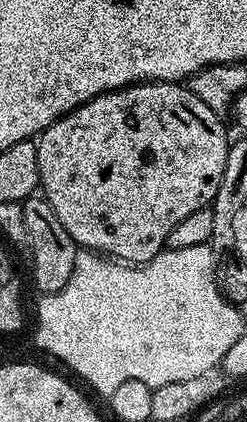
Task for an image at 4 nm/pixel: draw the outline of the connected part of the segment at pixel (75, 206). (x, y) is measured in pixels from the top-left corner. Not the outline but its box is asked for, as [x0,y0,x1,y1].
[36,81,230,263]

